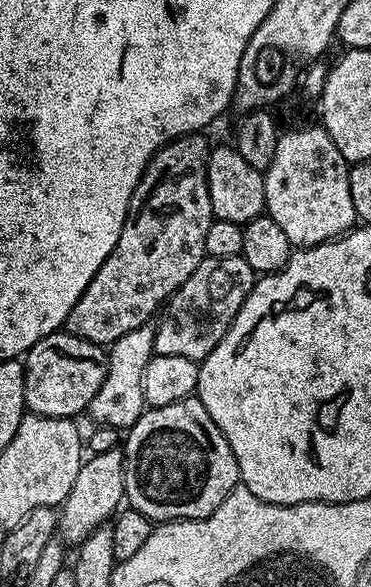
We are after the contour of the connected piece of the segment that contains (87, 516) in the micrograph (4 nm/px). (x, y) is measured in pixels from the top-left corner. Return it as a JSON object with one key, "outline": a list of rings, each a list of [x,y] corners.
{"outline":[[[121,448],[99,452],[86,457],[79,468],[79,476],[75,476],[75,484],[71,484],[71,492],[59,507],[57,528],[59,537],[66,544],[79,544],[91,536],[100,526],[106,525],[118,513],[125,498],[125,451]]]}

